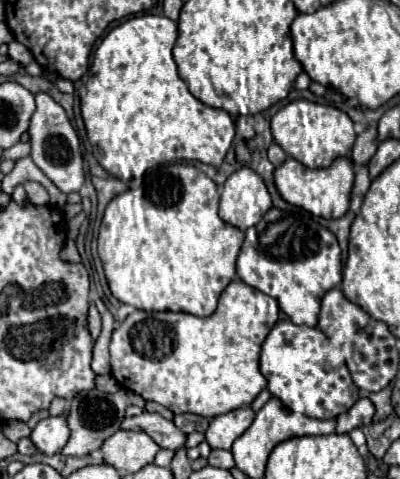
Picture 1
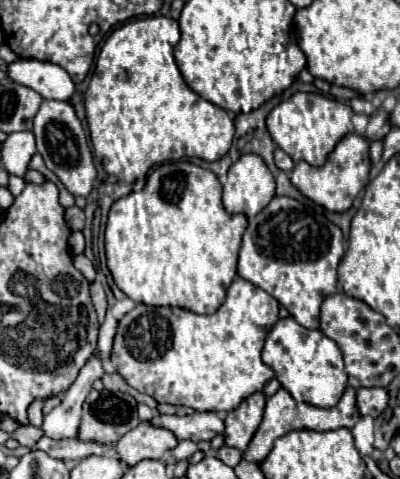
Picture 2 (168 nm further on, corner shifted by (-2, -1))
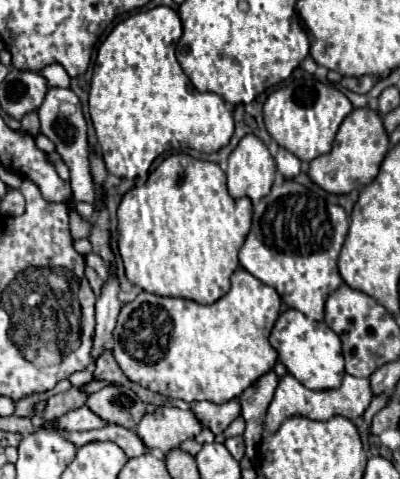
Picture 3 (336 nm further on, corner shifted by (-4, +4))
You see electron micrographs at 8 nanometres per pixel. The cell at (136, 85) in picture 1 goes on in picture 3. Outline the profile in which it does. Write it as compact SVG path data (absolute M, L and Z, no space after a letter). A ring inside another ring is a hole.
M168 6L154 7L154 9L148 9L148 11L140 11L140 13L134 13L130 15L128 19L124 19L122 23L118 23L110 35L106 37L106 41L100 45L98 49L98 57L96 57L96 63L94 63L94 77L92 77L92 87L89 89L89 113L92 117L92 123L94 123L94 129L96 129L96 137L98 137L98 145L100 145L100 157L102 161L106 163L106 169L108 173L116 175L116 177L122 177L122 179L140 179L140 183L148 177L148 169L152 165L152 161L166 153L166 151L186 151L186 149L196 149L196 151L202 151L202 153L216 153L218 149L226 147L230 143L235 129L235 122L233 119L232 111L226 107L224 99L216 93L198 93L190 79L186 77L186 73L182 71L180 63L176 61L176 43L182 36L182 22L180 15L174 9L170 9Z

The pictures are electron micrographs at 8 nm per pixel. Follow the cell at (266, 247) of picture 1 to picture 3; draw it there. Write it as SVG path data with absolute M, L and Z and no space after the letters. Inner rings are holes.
M278 177L272 187L272 193L254 207L252 229L246 237L246 243L240 249L240 265L262 283L274 287L288 307L298 309L310 321L322 321L326 297L342 285L342 277L338 273L336 263L344 239L348 235L348 225L348 217L340 205L328 203L320 193L296 181Z

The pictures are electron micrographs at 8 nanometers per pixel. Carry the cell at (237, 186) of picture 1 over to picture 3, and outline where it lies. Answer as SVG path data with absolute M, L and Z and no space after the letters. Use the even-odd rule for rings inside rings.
M246 135L228 157L226 175L232 199L248 197L252 203L258 203L272 189L276 163L256 135Z

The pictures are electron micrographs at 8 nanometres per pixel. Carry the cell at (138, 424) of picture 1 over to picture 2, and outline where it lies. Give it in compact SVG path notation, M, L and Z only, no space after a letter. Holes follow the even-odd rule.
M194 412L190 416L156 416L152 424L172 430L178 440L212 440L224 432L224 420L216 412Z

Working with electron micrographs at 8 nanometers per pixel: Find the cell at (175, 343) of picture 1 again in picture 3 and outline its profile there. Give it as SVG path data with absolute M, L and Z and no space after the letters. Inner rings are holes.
M240 267L232 273L230 291L212 305L200 305L188 299L158 297L142 291L132 303L126 303L118 315L112 353L128 379L150 391L188 403L204 399L212 403L228 403L274 369L278 353L268 343L268 321L276 321L278 313L280 295Z

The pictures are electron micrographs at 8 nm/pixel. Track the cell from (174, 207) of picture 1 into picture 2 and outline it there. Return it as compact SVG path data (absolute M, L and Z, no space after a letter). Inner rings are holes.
M168 162L158 166L154 172L150 172L147 177L146 186L140 192L132 192L120 200L116 200L110 208L108 214L108 224L106 224L106 262L108 268L114 276L114 282L118 284L118 288L132 300L136 302L144 302L148 306L178 306L178 308L186 308L192 310L196 314L214 314L220 304L224 302L224 294L230 286L230 282L237 276L238 250L240 250L240 242L242 242L242 234L246 230L246 216L244 214L228 214L222 206L222 184L218 182L216 174L210 170L204 170L196 164L190 162Z

